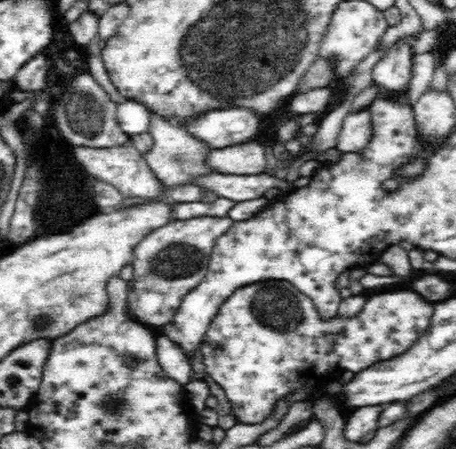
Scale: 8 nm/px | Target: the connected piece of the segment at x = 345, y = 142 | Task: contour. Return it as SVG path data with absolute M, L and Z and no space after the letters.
M366 109L347 114L339 125L341 129L335 147L340 152L360 152L372 136L371 116Z

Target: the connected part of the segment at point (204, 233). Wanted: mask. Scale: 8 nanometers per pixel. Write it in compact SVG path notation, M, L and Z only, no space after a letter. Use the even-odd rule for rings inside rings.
M203 212L196 218L174 220L152 230L134 246L133 279L127 283L127 312L131 318L151 328L169 323L186 293L200 282L208 270L211 249L233 220Z

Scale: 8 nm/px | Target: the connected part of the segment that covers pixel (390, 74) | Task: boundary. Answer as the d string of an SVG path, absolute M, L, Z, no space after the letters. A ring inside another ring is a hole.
M402 37L388 47L372 67L372 80L390 92L406 92L412 74L414 52L408 37Z

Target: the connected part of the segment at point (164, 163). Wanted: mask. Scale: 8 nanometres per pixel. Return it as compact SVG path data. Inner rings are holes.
M150 111L149 134L153 138L153 146L148 152L143 153L143 158L148 167L155 173L156 178L164 183L166 191L178 185L193 184L193 180L200 175L214 173L206 165L207 154L212 148L205 142L192 137L186 129L172 125L162 116Z

